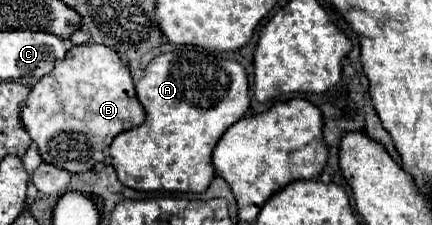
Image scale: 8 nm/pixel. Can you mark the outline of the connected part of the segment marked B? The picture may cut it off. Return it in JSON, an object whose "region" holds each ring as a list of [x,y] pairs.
{"region":[[[82,44],[82,46],[72,46],[66,58],[62,62],[56,62],[54,70],[38,80],[38,84],[28,94],[26,106],[22,106],[20,116],[26,132],[38,144],[44,162],[76,174],[92,170],[94,164],[102,162],[106,158],[106,150],[114,140],[114,136],[118,136],[124,130],[140,126],[146,114],[136,98],[130,70],[120,62],[120,56],[104,46]]]}

